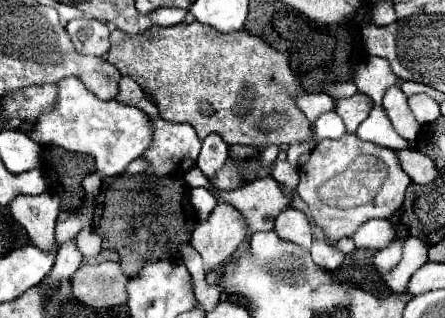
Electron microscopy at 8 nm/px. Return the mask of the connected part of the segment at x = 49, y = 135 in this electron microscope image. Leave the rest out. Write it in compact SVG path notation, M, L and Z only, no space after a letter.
M65 78L59 84L57 106L47 116L41 116L33 128L33 140L41 144L57 144L69 152L81 152L95 158L97 172L101 176L117 176L153 142L155 124L139 108L121 104L117 100L103 102L95 98L81 80Z

